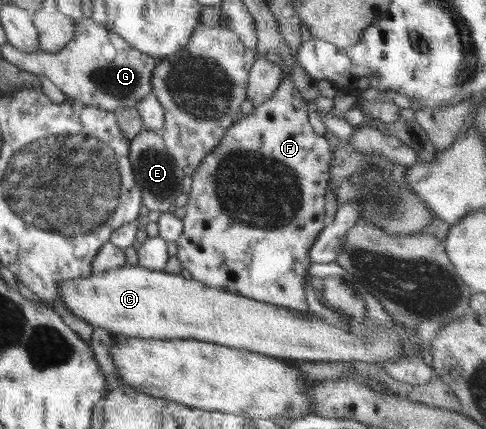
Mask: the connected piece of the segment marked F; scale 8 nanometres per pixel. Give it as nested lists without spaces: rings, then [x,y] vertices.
[[[284,70],[281,84],[277,91],[260,106],[255,107],[253,113],[248,117],[241,116],[238,120],[225,132],[217,147],[210,151],[201,165],[190,175],[193,180],[191,191],[188,194],[187,213],[183,222],[183,231],[176,239],[178,252],[176,258],[182,263],[193,279],[199,280],[211,287],[222,288],[231,293],[243,294],[245,297],[271,303],[275,306],[293,309],[305,315],[313,314],[309,309],[307,298],[305,295],[306,285],[309,284],[310,277],[306,278],[307,269],[312,261],[309,257],[309,250],[313,242],[318,238],[321,230],[327,227],[331,218],[326,217],[325,211],[325,189],[327,189],[330,181],[330,161],[332,160],[332,150],[329,141],[325,135],[321,136],[315,133],[313,127],[309,123],[309,110],[306,100],[303,99],[293,79],[288,75],[288,70]]]

